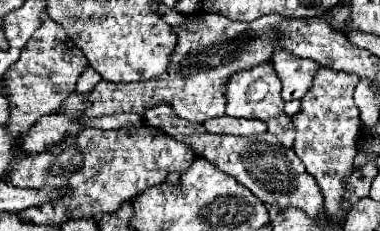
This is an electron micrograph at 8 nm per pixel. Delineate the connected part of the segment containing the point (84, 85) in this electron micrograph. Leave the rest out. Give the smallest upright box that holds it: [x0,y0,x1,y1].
[77,67,101,93]

